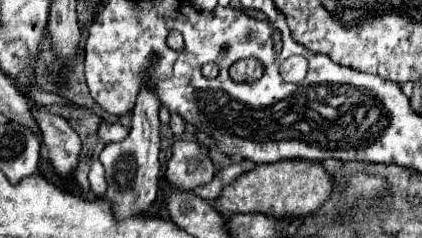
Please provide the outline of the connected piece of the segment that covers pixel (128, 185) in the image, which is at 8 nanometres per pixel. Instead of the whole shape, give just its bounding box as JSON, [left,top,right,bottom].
[99,92,159,220]

